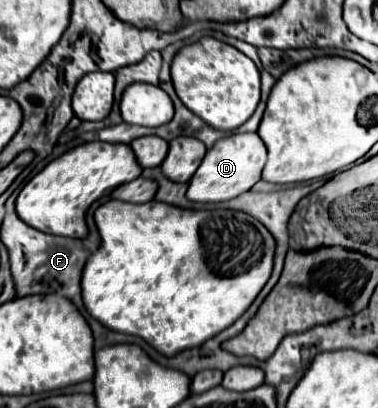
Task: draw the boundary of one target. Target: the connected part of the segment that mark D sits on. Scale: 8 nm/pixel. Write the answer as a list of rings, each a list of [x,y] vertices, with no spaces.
[[[234,133],[228,137],[222,137],[214,143],[214,147],[208,149],[206,157],[202,159],[202,165],[198,167],[198,173],[190,179],[188,187],[188,199],[200,201],[200,203],[220,203],[234,199],[242,195],[244,191],[252,189],[256,181],[260,181],[260,173],[266,163],[266,145],[258,137],[258,133]]]

